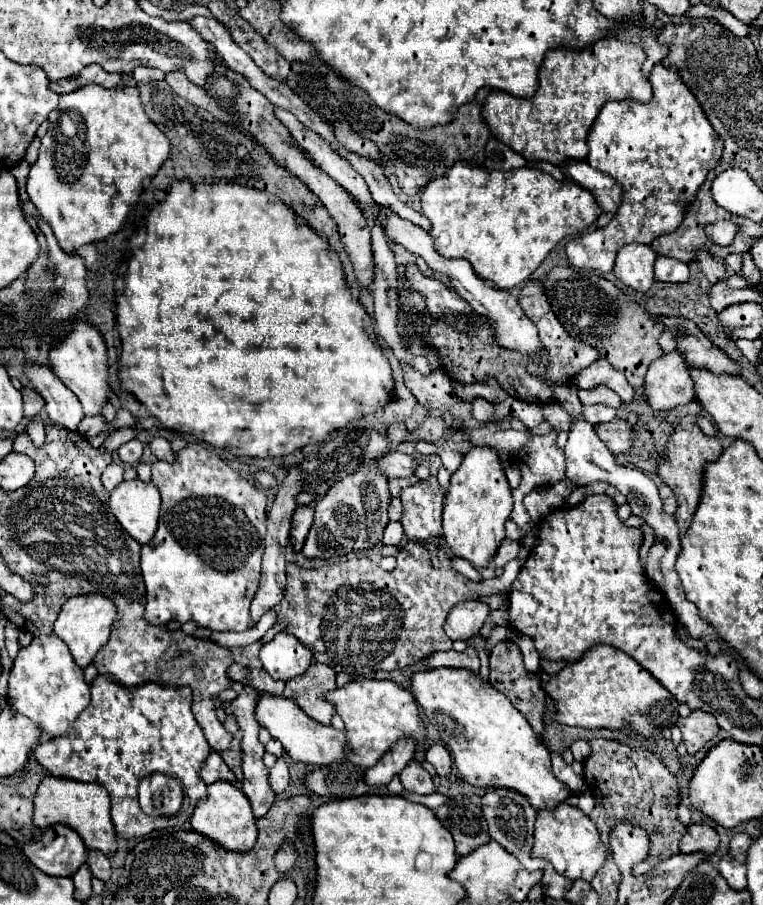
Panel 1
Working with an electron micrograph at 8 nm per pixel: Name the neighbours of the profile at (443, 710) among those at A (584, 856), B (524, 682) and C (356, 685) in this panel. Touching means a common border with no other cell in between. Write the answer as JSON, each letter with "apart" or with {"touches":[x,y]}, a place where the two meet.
{"A":{"touches":[550,809]},"B":{"touches":[515,708]},"C":{"touches":[413,697]}}

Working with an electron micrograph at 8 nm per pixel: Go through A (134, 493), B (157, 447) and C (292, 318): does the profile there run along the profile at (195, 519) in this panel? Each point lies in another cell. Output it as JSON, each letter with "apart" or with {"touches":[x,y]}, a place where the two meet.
{"A":{"touches":[159,511]},"B":{"touches":[168,461]},"C":{"touches":[205,444]}}

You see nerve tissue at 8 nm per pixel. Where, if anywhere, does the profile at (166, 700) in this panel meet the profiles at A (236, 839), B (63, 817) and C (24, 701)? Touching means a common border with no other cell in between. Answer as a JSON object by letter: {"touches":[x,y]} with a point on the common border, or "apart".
{"A":{"touches":[198,801]},"B":{"touches":[97,783]},"C":{"touches":[78,715]}}

